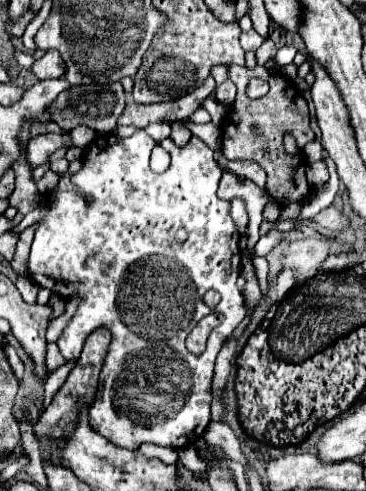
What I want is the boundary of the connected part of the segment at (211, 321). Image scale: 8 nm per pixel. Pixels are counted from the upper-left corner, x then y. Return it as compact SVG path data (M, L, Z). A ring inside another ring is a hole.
M211 313L207 317L203 317L195 329L189 333L187 337L187 349L193 353L193 355L201 355L205 351L205 343L207 343L207 337L211 333L213 327L219 325L219 315L217 313Z

